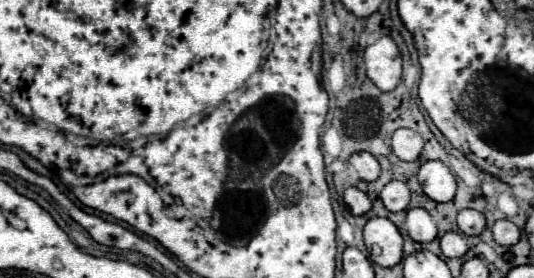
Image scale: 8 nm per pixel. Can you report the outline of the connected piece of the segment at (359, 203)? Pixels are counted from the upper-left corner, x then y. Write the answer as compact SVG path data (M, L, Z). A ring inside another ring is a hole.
M348 188L344 192L344 202L348 204L348 208L350 208L350 212L354 216L362 216L362 214L366 214L372 208L370 198L362 190L358 190L358 188Z

